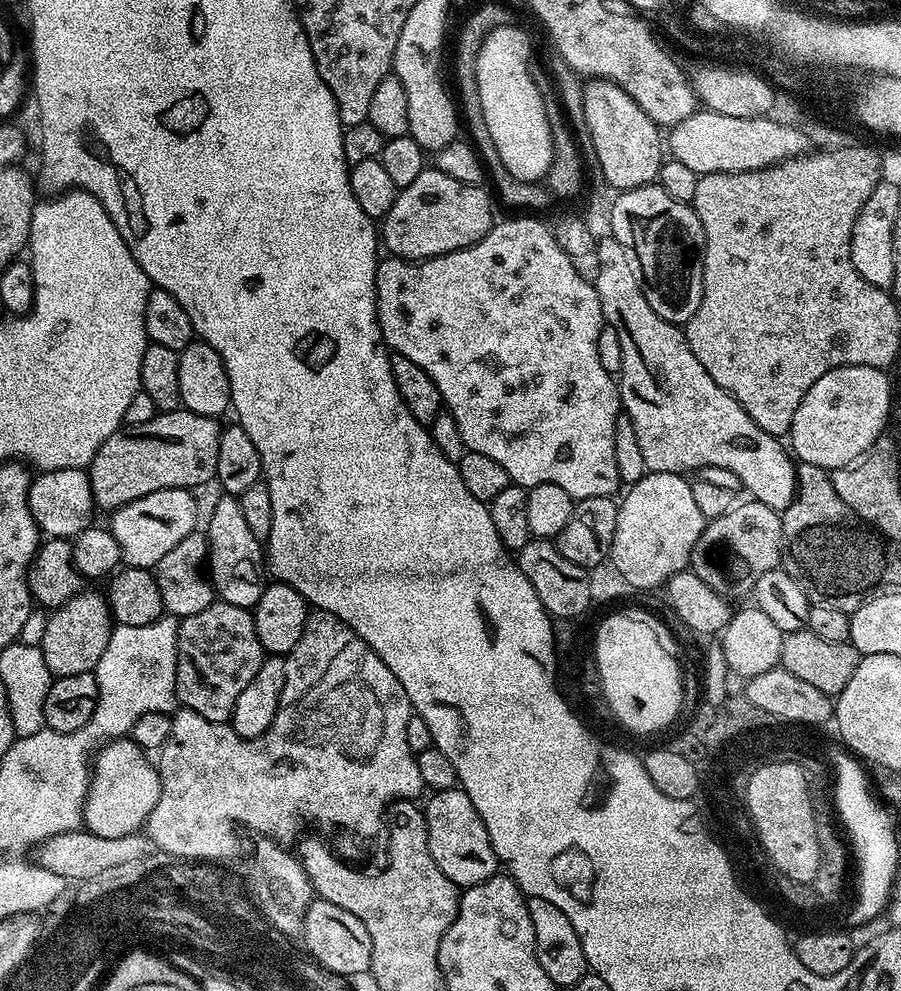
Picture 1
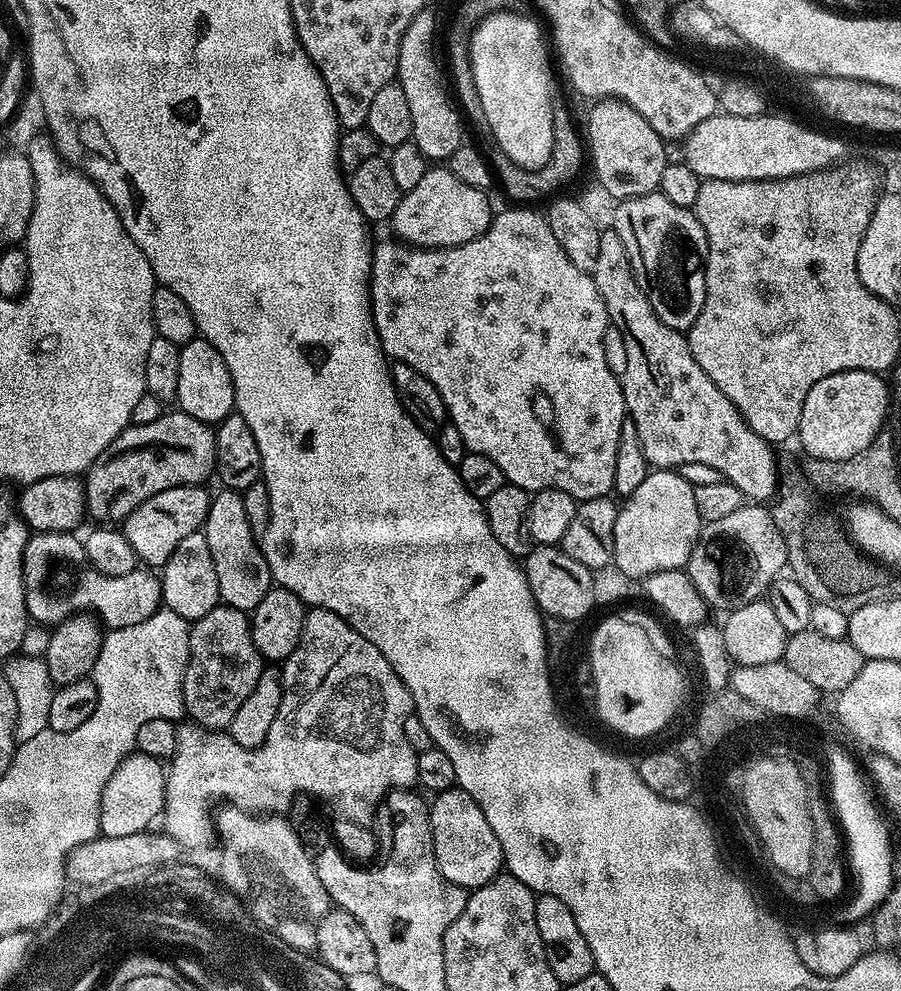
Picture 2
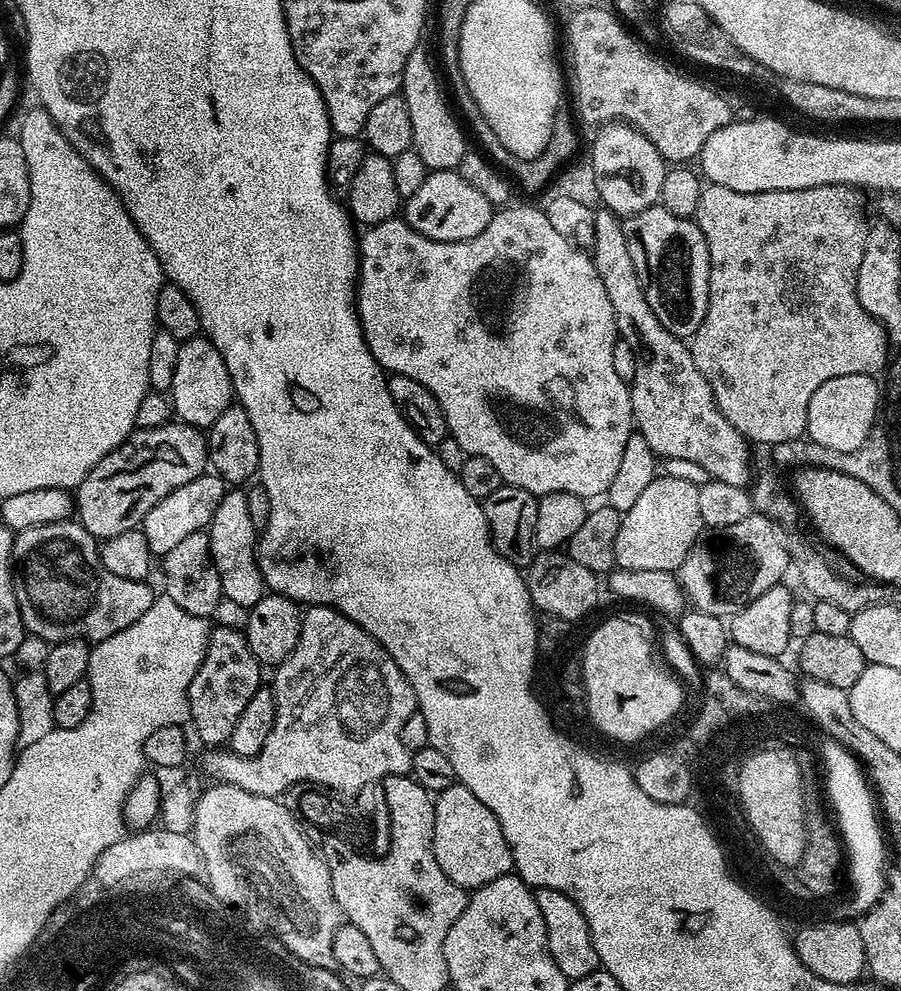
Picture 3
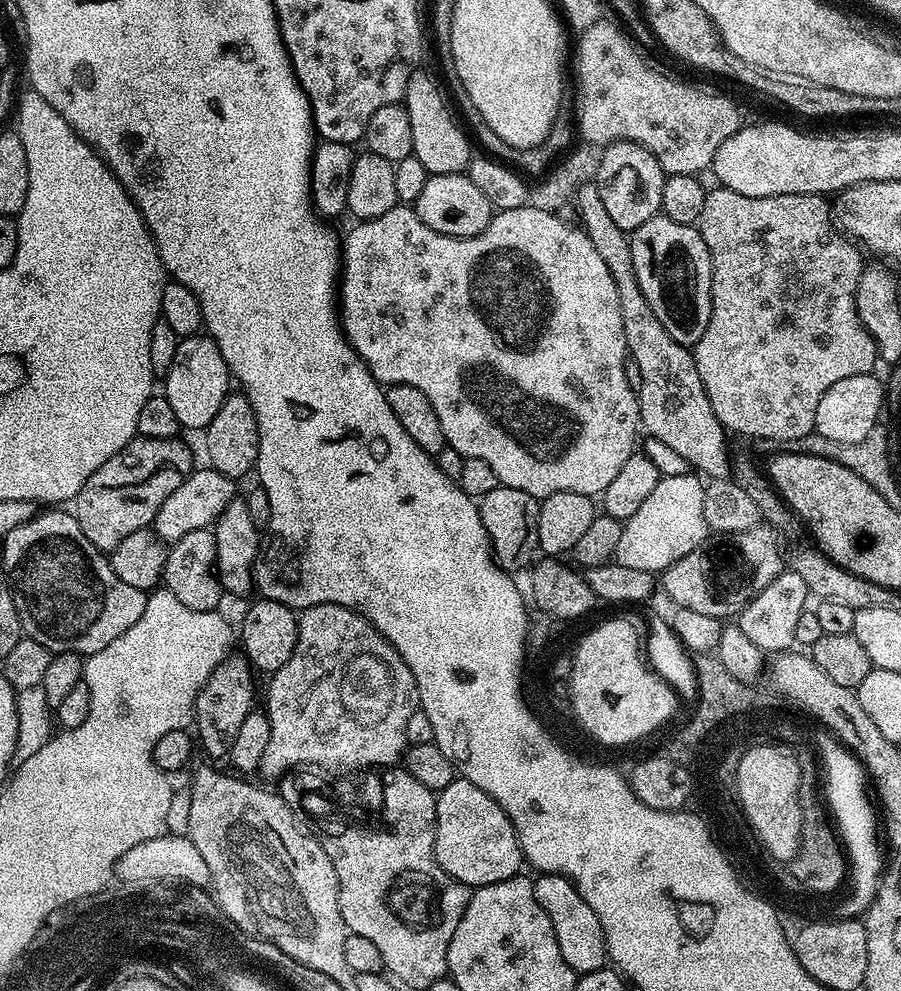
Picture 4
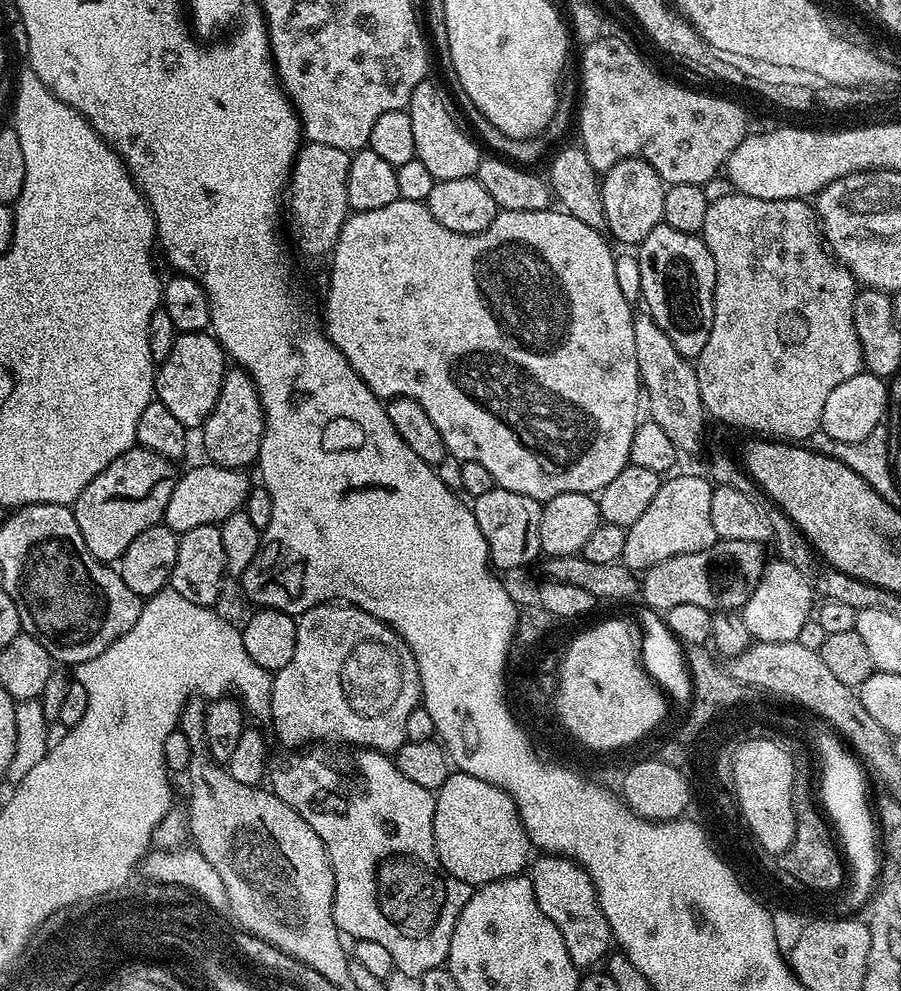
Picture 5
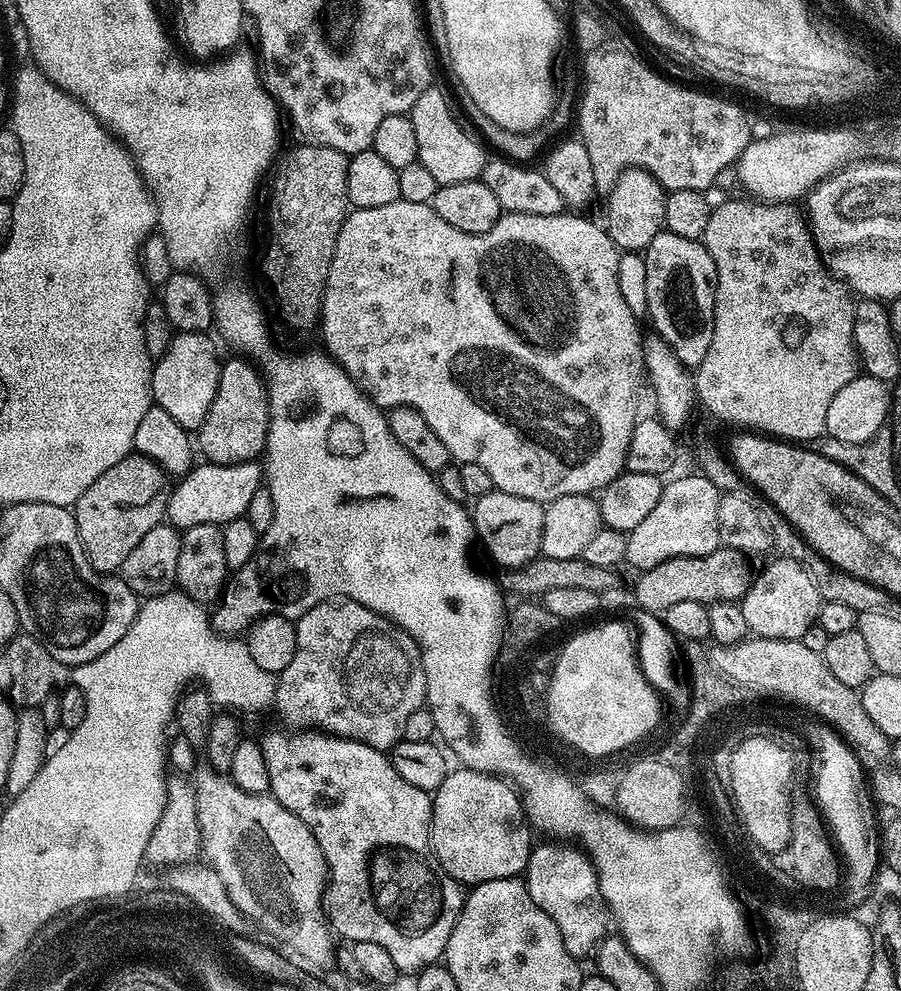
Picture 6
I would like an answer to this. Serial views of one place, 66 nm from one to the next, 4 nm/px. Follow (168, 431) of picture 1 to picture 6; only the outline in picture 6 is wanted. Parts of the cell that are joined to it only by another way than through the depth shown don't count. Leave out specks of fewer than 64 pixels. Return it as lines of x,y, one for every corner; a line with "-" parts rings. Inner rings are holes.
133,454
122,458
122,462
110,466
102,478
90,485
90,490
82,494
74,505
74,515
80,545
84,547
86,558
94,570
105,574
119,573
126,562
130,550
146,538
149,530
154,530
165,519
168,510
169,489
164,489
165,473
152,460

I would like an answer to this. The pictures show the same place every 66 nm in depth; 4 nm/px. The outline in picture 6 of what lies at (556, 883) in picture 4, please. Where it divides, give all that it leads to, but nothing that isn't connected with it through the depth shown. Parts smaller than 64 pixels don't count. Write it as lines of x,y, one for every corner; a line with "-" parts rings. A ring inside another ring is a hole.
537,843
533,847
522,879
530,890
530,898
534,898
550,918
554,918
554,926
558,926
566,950
577,958
591,957
610,932
608,903
604,901
596,868
587,855
579,847
571,848
568,845
571,843
552,843
556,844

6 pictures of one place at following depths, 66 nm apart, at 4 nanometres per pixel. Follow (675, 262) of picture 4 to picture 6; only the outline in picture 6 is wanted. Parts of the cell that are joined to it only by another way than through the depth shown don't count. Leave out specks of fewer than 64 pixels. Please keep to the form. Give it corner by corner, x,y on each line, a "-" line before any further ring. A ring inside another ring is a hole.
661,230
642,255
646,264
647,315
656,327
655,335
668,343
678,362
694,370
706,358
710,338
714,338
714,258
710,258
700,240
678,238
678,234
667,230

